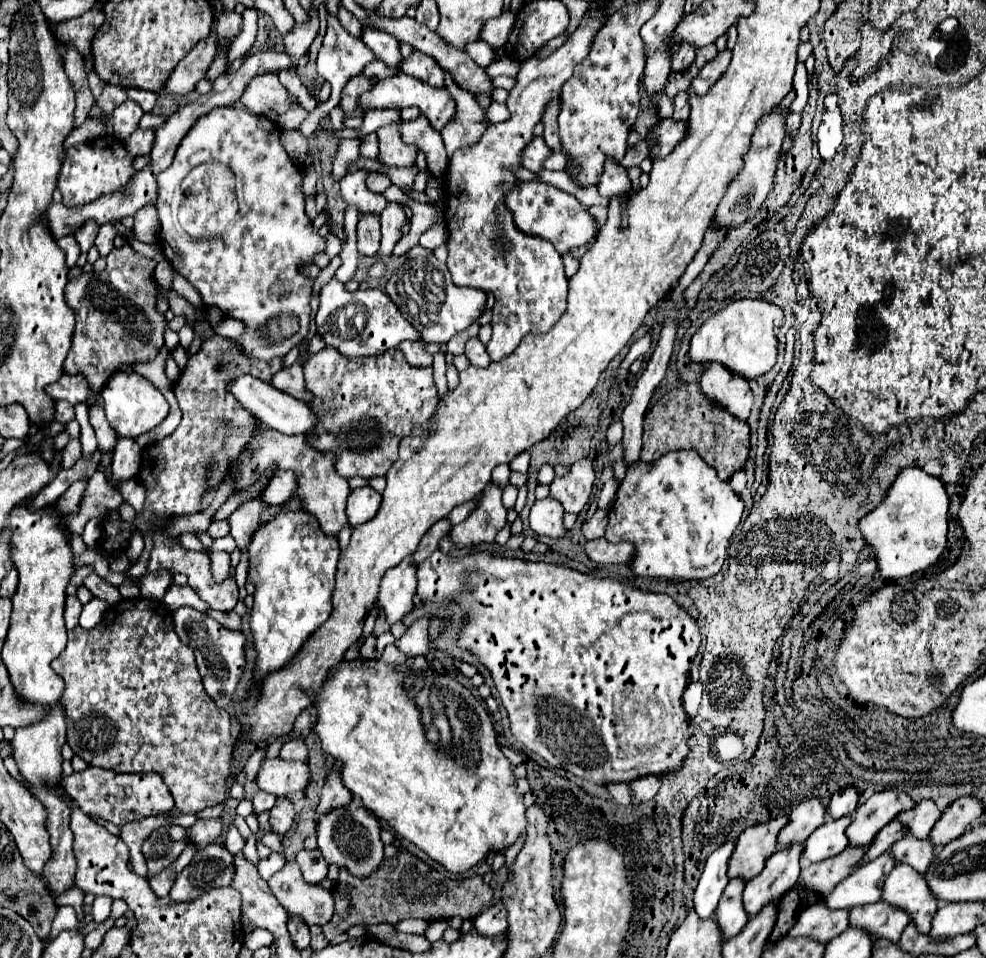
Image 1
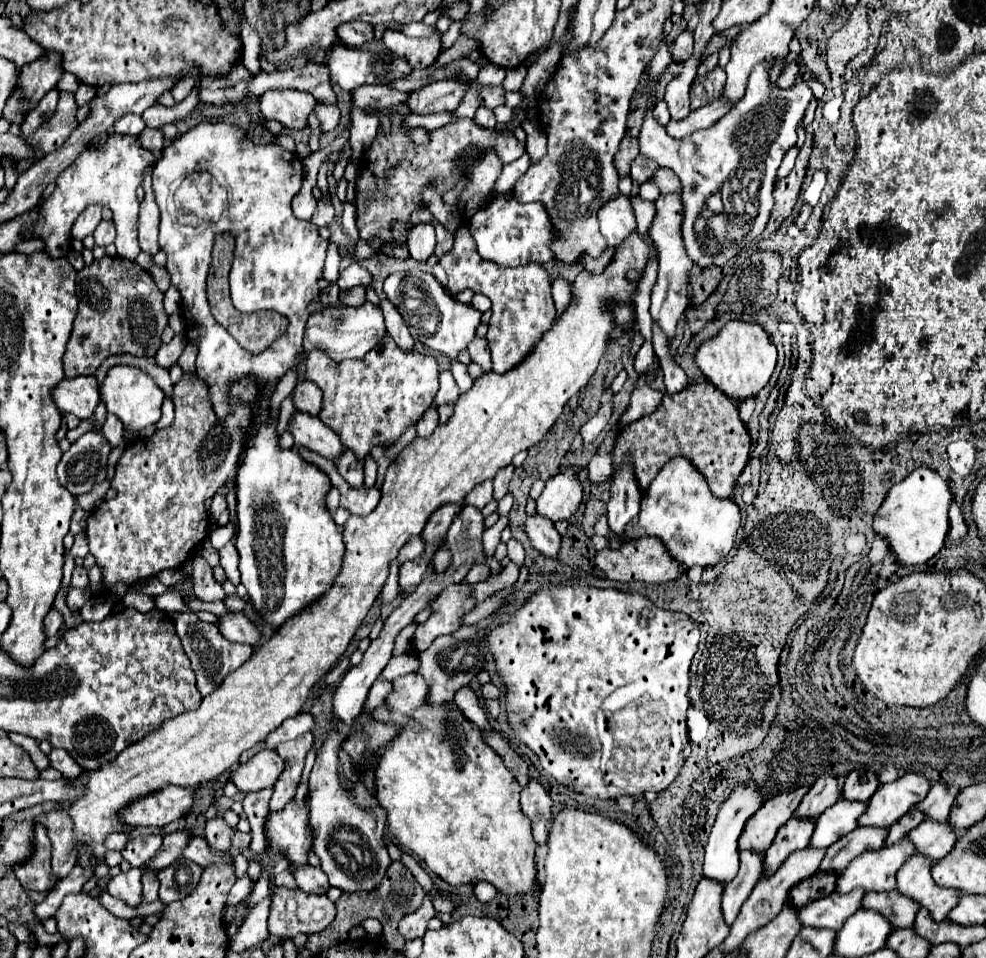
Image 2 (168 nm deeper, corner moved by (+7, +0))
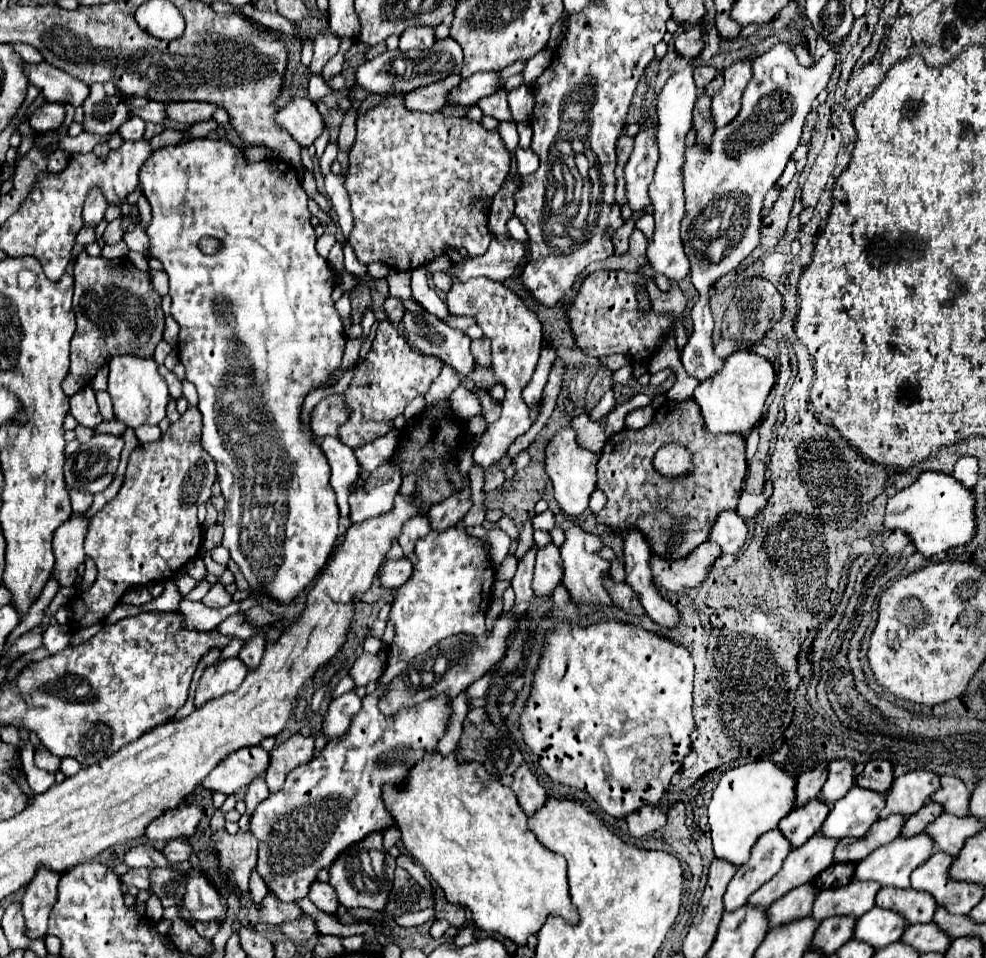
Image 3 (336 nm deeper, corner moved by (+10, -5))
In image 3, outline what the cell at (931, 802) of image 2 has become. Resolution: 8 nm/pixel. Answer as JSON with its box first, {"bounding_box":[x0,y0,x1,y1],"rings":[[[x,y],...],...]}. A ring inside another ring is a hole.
{"bounding_box":[932,776,970,816],"rings":[[[940,776],[940,790],[932,796],[934,802],[938,802],[944,812],[954,816],[966,816],[968,814],[968,802],[970,792],[966,784],[954,776]]]}

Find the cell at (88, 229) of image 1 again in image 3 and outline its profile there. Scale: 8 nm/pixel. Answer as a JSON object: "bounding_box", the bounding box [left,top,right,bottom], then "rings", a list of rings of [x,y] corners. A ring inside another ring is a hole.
{"bounding_box":[82,190,108,226],"rings":[[[92,190],[84,202],[84,210],[82,210],[82,220],[84,220],[84,226],[96,226],[102,216],[104,216],[104,210],[108,208],[106,200],[102,198],[102,194],[98,194],[98,190]]]}

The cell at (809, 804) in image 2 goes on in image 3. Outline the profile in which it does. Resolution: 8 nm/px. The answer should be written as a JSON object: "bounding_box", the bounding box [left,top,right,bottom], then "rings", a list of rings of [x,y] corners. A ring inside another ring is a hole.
{"bounding_box":[818,760,854,806],"rings":[[[836,760],[828,764],[828,780],[822,786],[818,800],[822,800],[826,806],[834,806],[836,800],[840,800],[852,786],[854,786],[854,764],[848,760]]]}

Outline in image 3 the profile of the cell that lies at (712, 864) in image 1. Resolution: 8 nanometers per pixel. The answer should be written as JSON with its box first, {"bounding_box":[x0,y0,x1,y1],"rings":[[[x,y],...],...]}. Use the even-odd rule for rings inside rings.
{"bounding_box":[708,760,796,866],"rings":[[[758,760],[728,770],[708,804],[708,820],[712,828],[714,856],[734,866],[742,866],[750,858],[750,848],[764,832],[778,826],[778,822],[794,806],[796,780],[770,760]]]}

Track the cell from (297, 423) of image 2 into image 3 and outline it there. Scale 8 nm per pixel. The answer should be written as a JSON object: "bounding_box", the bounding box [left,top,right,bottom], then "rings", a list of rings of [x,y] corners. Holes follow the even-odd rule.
{"bounding_box":[318,436,360,518],"rings":[[[324,436],[318,442],[320,450],[326,454],[328,464],[332,468],[332,478],[330,484],[338,496],[338,508],[340,508],[340,518],[348,518],[348,488],[358,480],[360,476],[360,466],[354,458],[352,448],[342,444],[336,436]]]}

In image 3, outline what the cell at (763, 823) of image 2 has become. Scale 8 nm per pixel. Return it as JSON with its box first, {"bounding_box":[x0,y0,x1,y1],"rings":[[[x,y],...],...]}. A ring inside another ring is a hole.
{"bounding_box":[794,766,828,806],"rings":[[[820,766],[820,768],[814,768],[806,774],[802,774],[796,782],[796,800],[794,800],[794,806],[804,806],[806,802],[814,800],[820,792],[820,788],[824,786],[826,782],[826,776],[828,776],[828,766]]]}

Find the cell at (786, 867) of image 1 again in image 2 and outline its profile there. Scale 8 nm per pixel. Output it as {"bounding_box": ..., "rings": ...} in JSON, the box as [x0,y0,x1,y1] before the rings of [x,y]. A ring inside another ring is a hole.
{"bounding_box":[765,817,815,875],"rings":[[[791,817],[787,825],[783,825],[777,831],[777,837],[773,839],[771,847],[765,851],[765,875],[771,875],[779,869],[779,865],[797,849],[805,849],[809,845],[809,837],[813,835],[815,819],[813,821],[801,821],[797,817]]]}

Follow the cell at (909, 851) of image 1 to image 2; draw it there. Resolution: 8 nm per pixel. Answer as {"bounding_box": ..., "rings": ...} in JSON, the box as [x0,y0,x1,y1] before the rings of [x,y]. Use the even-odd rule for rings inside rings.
{"bounding_box":[909,819,961,861],"rings":[[[925,819],[919,827],[915,827],[909,833],[909,839],[915,843],[917,853],[925,853],[933,861],[939,861],[953,849],[953,843],[957,843],[959,835],[961,833],[953,829],[949,823]]]}

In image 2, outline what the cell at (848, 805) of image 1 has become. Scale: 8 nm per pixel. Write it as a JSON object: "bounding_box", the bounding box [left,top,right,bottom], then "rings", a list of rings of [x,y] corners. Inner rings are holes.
{"bounding_box":[843,769,879,801],"rings":[[[855,769],[849,773],[845,787],[843,787],[843,797],[853,799],[853,801],[869,801],[869,797],[877,791],[879,787],[879,777],[871,769]]]}

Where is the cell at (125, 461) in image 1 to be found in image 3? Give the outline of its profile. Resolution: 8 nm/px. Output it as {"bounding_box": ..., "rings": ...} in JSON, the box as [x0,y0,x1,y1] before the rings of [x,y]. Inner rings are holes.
{"bounding_box":[96,392,114,422],"rings":[[[96,392],[96,400],[98,400],[98,408],[100,408],[100,414],[102,414],[102,420],[104,420],[104,422],[110,422],[110,420],[114,420],[112,402],[110,402],[110,396],[108,396],[108,392]]]}

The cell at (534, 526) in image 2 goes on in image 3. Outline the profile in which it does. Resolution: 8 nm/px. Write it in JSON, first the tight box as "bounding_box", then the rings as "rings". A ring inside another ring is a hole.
{"bounding_box":[532,542,562,596],"rings":[[[548,542],[536,554],[536,568],[534,568],[534,582],[532,588],[536,596],[552,594],[554,586],[562,580],[562,560],[558,554],[558,546]]]}

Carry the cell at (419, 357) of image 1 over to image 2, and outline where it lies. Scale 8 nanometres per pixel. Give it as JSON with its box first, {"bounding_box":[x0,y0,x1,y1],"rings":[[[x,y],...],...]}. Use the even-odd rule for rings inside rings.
{"bounding_box":[381,299,413,349],"rings":[[[385,299],[385,301],[381,301],[381,311],[385,315],[387,333],[395,339],[395,343],[401,345],[401,349],[413,349],[413,337],[409,337],[409,329],[403,323],[401,313],[397,313],[397,307]]]}

